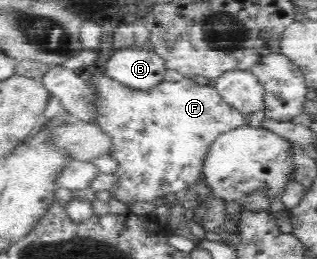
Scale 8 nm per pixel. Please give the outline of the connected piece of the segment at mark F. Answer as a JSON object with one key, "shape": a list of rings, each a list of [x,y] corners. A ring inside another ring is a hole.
{"shape":[[[100,71],[91,79],[98,85],[98,91],[102,93],[103,114],[98,126],[101,126],[108,135],[114,137],[113,158],[118,162],[116,175],[120,177],[120,188],[114,190],[111,195],[124,203],[150,202],[158,197],[168,194],[191,194],[194,186],[205,178],[206,156],[214,142],[222,134],[250,126],[250,113],[239,111],[224,102],[215,87],[210,87],[205,82],[192,78],[184,78],[181,81],[164,81],[152,92],[136,92],[125,86],[112,82]],[[163,179],[169,181],[168,185],[162,183]]]}

